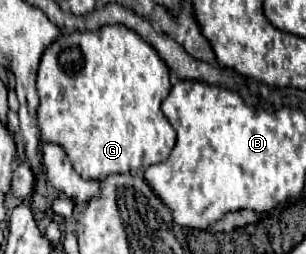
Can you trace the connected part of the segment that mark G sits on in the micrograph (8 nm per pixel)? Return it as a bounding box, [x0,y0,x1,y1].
[36,26,176,180]

